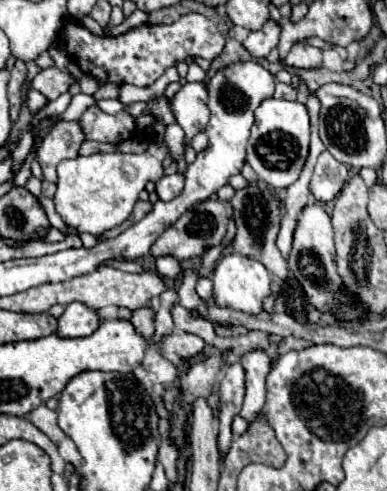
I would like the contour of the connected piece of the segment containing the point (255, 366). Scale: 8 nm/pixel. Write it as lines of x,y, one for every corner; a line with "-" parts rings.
254,350
242,356
240,362
246,370
246,396
244,396
240,416
246,422
252,422
262,410
266,400
266,376
270,372
270,358
262,350

